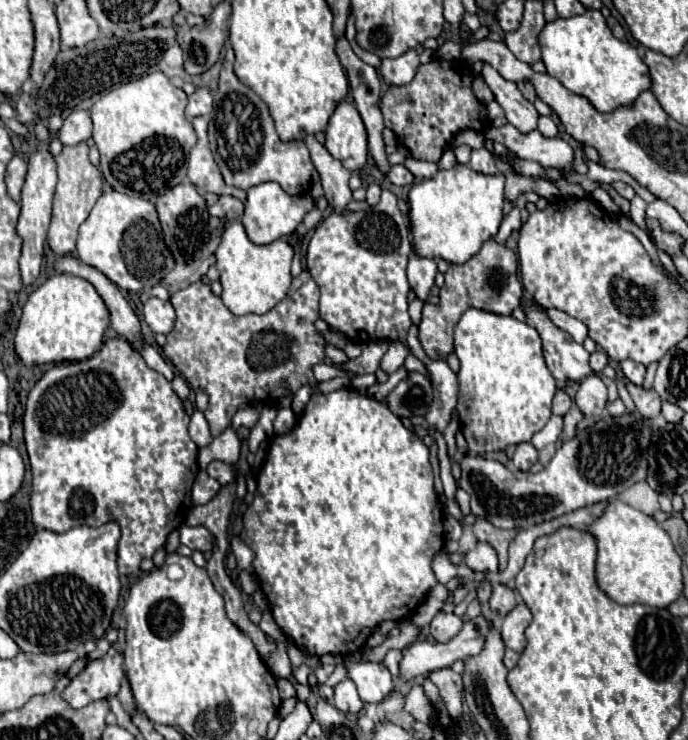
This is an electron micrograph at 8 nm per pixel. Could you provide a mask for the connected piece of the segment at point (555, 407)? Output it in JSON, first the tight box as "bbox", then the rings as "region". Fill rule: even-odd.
{"bbox":[552,390,572,416],"region":[[[558,390],[556,396],[554,396],[554,402],[552,402],[552,414],[564,416],[570,410],[570,404],[572,404],[570,396],[564,390]]]}

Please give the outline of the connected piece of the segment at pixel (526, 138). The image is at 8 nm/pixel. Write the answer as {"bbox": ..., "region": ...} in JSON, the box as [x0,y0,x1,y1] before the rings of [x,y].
{"bbox":[496,124,574,172],"region":[[[504,124],[498,132],[502,140],[496,142],[502,142],[518,158],[534,160],[544,168],[562,168],[564,172],[570,172],[574,152],[562,138],[544,138],[538,130],[524,134],[512,124]]]}

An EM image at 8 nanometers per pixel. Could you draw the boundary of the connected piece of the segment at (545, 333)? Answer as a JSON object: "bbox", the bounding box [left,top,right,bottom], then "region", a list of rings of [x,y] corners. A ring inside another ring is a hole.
{"bbox":[526,306,592,382],"region":[[[540,306],[526,308],[526,322],[538,330],[546,366],[558,382],[580,382],[592,372],[588,366],[590,354],[572,338],[568,338],[568,332],[556,328]]]}

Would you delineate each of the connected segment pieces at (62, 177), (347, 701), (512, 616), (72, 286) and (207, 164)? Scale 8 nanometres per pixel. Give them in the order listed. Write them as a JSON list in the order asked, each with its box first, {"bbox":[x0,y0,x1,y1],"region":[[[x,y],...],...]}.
[{"bbox":[48,142,102,256],"region":[[[80,142],[76,146],[64,146],[64,150],[56,156],[56,164],[58,164],[58,186],[56,186],[56,194],[54,194],[48,244],[58,256],[64,256],[64,254],[72,254],[76,250],[78,226],[88,218],[92,206],[96,204],[98,196],[102,194],[102,174],[96,166],[90,164],[86,142]]]},{"bbox":[334,680,364,714],"region":[[[344,680],[334,686],[334,706],[344,714],[358,714],[364,706],[352,680]]]},{"bbox":[500,602,532,652],"region":[[[520,602],[514,610],[510,610],[502,622],[500,634],[502,640],[508,648],[522,652],[526,646],[526,638],[524,638],[524,630],[526,626],[532,622],[532,612],[528,610],[528,606],[524,602]]]},{"bbox":[14,274,108,366],"region":[[[56,274],[50,276],[44,284],[40,284],[26,300],[22,308],[22,318],[16,328],[14,336],[14,350],[18,358],[26,366],[40,366],[40,364],[56,364],[56,362],[78,362],[90,358],[100,346],[104,338],[104,330],[108,328],[108,308],[94,290],[90,282],[72,274]]]},{"bbox":[188,118,246,198],"region":[[[194,118],[192,126],[198,136],[198,144],[190,152],[190,164],[188,164],[188,178],[190,182],[202,190],[202,192],[214,192],[218,196],[228,194],[234,198],[246,198],[246,192],[230,188],[224,184],[222,174],[212,158],[212,152],[208,148],[208,122],[206,118]]]}]

